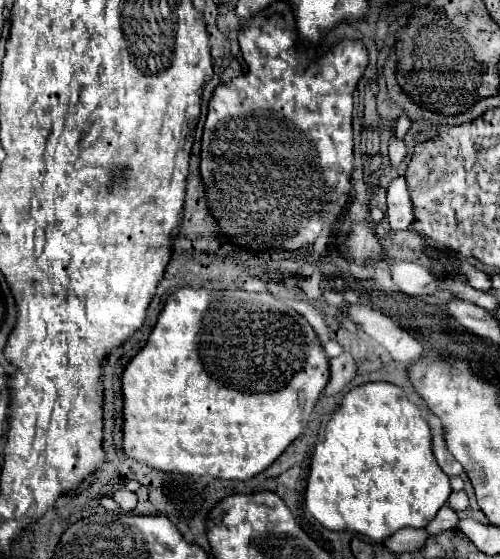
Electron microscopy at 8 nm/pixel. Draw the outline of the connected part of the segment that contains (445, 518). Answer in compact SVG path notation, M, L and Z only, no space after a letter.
M443 506L443 508L437 512L437 516L429 522L429 526L425 526L425 530L427 530L429 536L437 536L437 534L441 534L441 532L445 532L445 530L457 528L457 520L459 520L459 516L457 516L449 506Z

